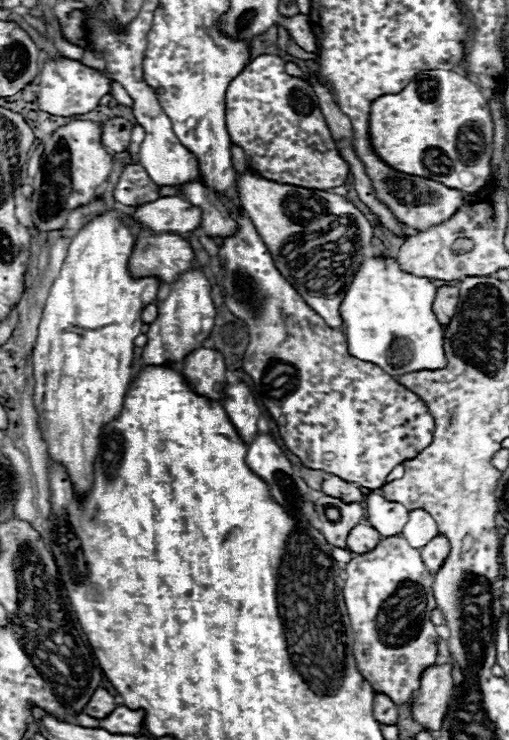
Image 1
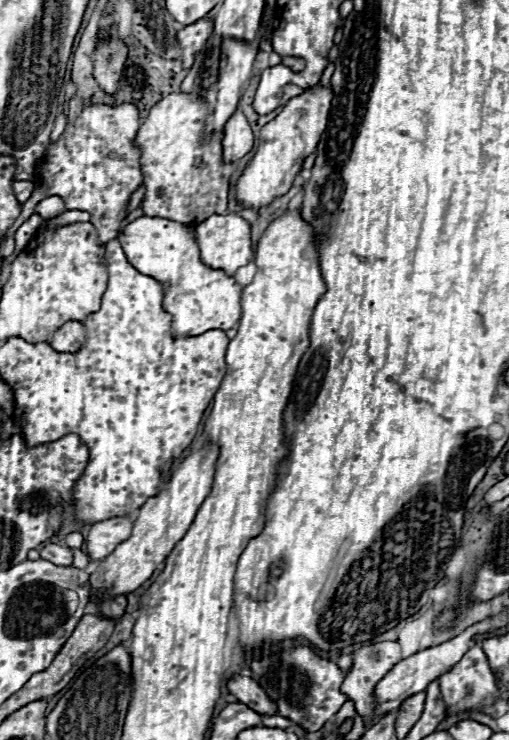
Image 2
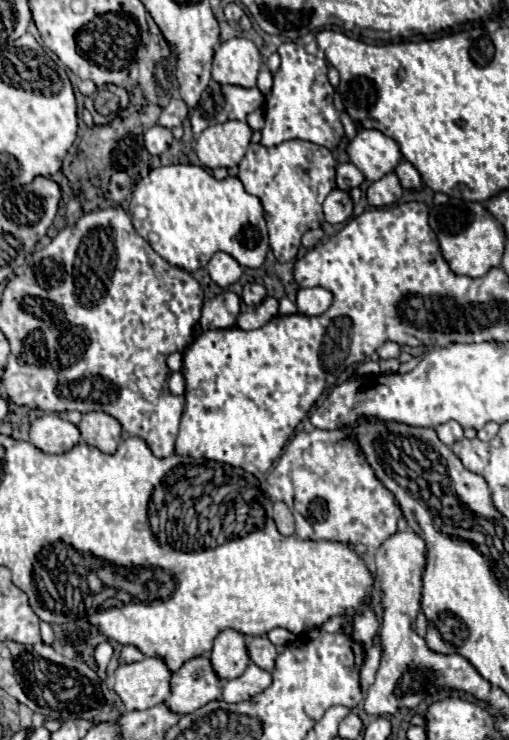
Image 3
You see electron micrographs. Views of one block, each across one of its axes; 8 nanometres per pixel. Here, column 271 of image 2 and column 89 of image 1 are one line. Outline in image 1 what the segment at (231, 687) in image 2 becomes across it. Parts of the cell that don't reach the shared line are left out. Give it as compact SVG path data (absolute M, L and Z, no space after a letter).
M98 688L98 690L92 694L90 702L86 704L84 712L86 712L88 716L92 716L92 718L104 718L104 716L108 716L114 708L116 708L114 696L108 694L104 688Z

